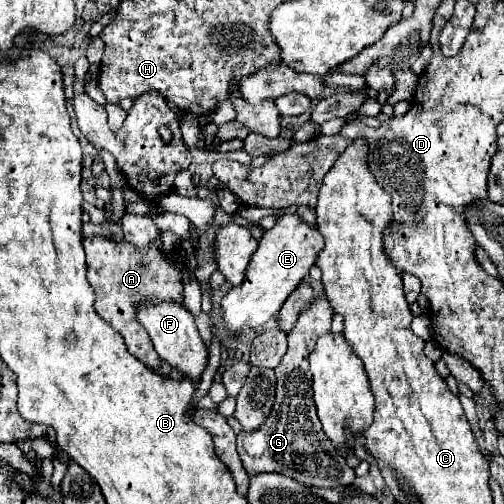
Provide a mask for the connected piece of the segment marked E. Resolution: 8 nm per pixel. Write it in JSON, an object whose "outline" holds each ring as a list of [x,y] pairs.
{"outline":[[[283,214],[271,230],[263,232],[259,248],[251,256],[241,286],[231,288],[221,300],[221,318],[231,336],[265,326],[269,320],[279,318],[279,310],[299,282],[309,274],[315,254],[323,248],[321,234],[299,220],[297,214]]]}

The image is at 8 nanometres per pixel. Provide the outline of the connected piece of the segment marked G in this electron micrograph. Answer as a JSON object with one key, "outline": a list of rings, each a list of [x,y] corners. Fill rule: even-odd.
{"outline":[[[325,298],[315,300],[305,312],[299,314],[293,330],[289,332],[289,348],[275,368],[277,376],[277,392],[273,410],[267,416],[265,424],[253,432],[237,434],[237,448],[243,462],[243,468],[249,476],[277,472],[297,482],[305,482],[307,486],[317,488],[337,488],[349,486],[355,480],[353,468],[347,466],[345,458],[335,450],[331,440],[321,430],[321,422],[317,418],[317,410],[313,404],[311,390],[311,370],[309,370],[309,354],[315,348],[319,336],[331,332],[331,306]]]}

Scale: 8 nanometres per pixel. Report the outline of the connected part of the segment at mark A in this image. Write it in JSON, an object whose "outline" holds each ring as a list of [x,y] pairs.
{"outline":[[[87,236],[83,240],[83,244],[87,248],[87,280],[95,290],[95,310],[97,310],[97,314],[101,318],[105,318],[109,322],[109,326],[113,326],[123,336],[123,340],[127,344],[127,350],[135,358],[139,358],[141,362],[159,370],[159,354],[155,352],[145,328],[141,328],[141,324],[137,322],[135,308],[141,304],[141,300],[149,300],[149,298],[153,298],[155,302],[161,302],[161,300],[167,300],[167,298],[177,300],[179,304],[183,302],[183,294],[181,294],[183,286],[181,286],[181,276],[179,276],[179,270],[183,268],[181,256],[177,252],[171,254],[169,258],[163,256],[161,250],[159,250],[161,240],[157,240],[157,244],[153,244],[153,248],[143,248],[143,250],[133,248],[133,244],[129,244],[129,242],[111,242],[103,236]]]}

